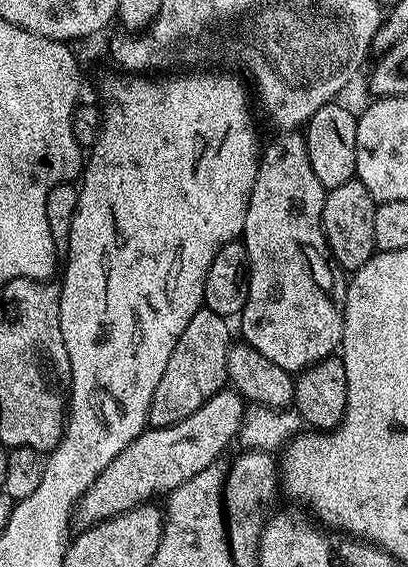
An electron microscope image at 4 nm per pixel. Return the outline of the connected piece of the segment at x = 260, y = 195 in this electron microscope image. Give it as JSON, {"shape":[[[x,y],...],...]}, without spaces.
{"shape":[[[298,132],[281,133],[276,142],[272,143],[267,149],[263,149],[259,159],[256,182],[253,183],[252,194],[249,198],[249,208],[245,214],[245,226],[241,234],[241,239],[246,250],[247,259],[247,280],[249,282],[249,298],[246,301],[245,308],[238,317],[240,330],[242,332],[241,339],[251,345],[256,351],[270,362],[276,363],[286,372],[297,374],[311,366],[325,360],[333,355],[342,344],[343,338],[343,306],[346,299],[347,279],[345,273],[335,264],[332,259],[326,242],[326,236],[322,230],[322,214],[323,204],[326,201],[326,189],[312,170],[311,163],[308,162],[307,146],[305,137]]]}

